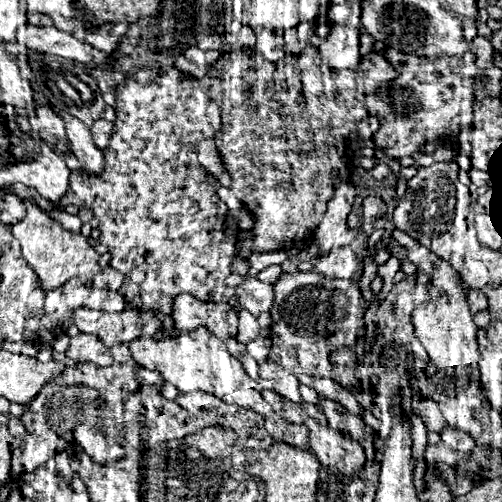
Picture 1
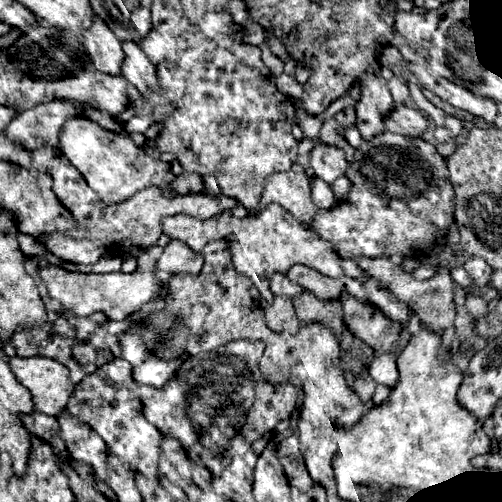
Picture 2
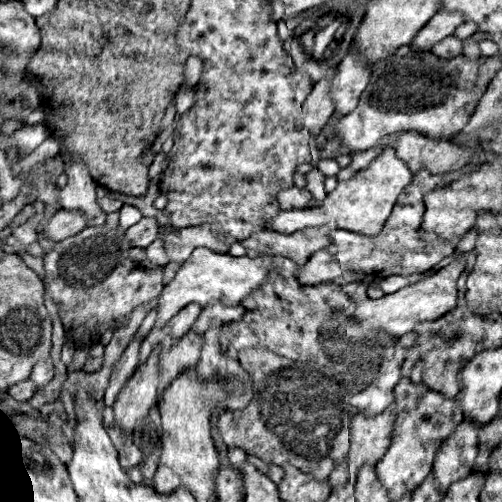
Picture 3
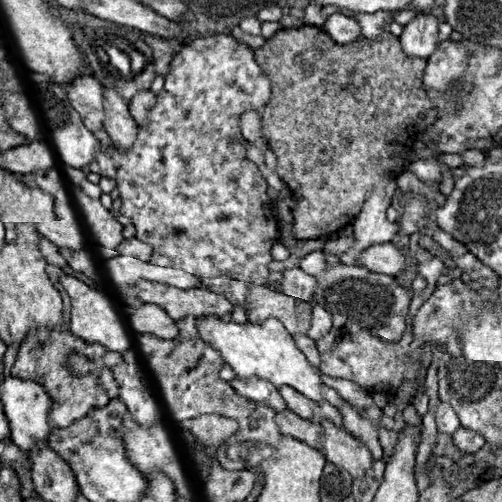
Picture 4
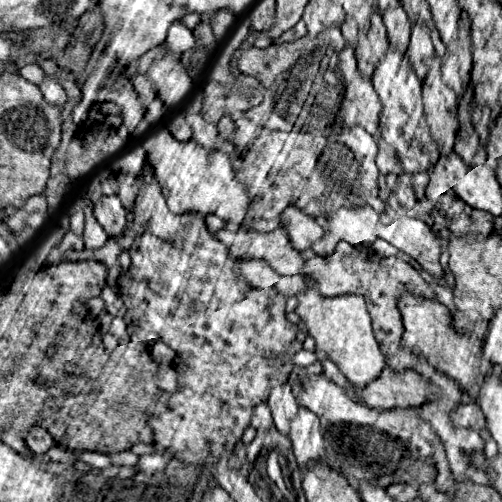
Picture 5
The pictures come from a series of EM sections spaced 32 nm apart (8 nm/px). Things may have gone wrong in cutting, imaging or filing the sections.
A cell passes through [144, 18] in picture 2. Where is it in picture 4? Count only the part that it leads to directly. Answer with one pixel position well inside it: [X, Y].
[140, 105]

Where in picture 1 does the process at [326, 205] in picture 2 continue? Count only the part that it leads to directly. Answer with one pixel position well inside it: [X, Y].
[249, 329]

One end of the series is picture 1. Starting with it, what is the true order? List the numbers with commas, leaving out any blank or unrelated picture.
1, 4, 3, 5, 2

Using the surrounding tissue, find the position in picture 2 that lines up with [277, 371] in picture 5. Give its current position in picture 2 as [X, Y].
[157, 100]

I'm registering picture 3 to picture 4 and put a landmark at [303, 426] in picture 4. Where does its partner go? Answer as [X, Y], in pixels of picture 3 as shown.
[179, 350]

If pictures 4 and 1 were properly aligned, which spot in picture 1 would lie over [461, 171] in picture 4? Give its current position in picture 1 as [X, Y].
[411, 170]

